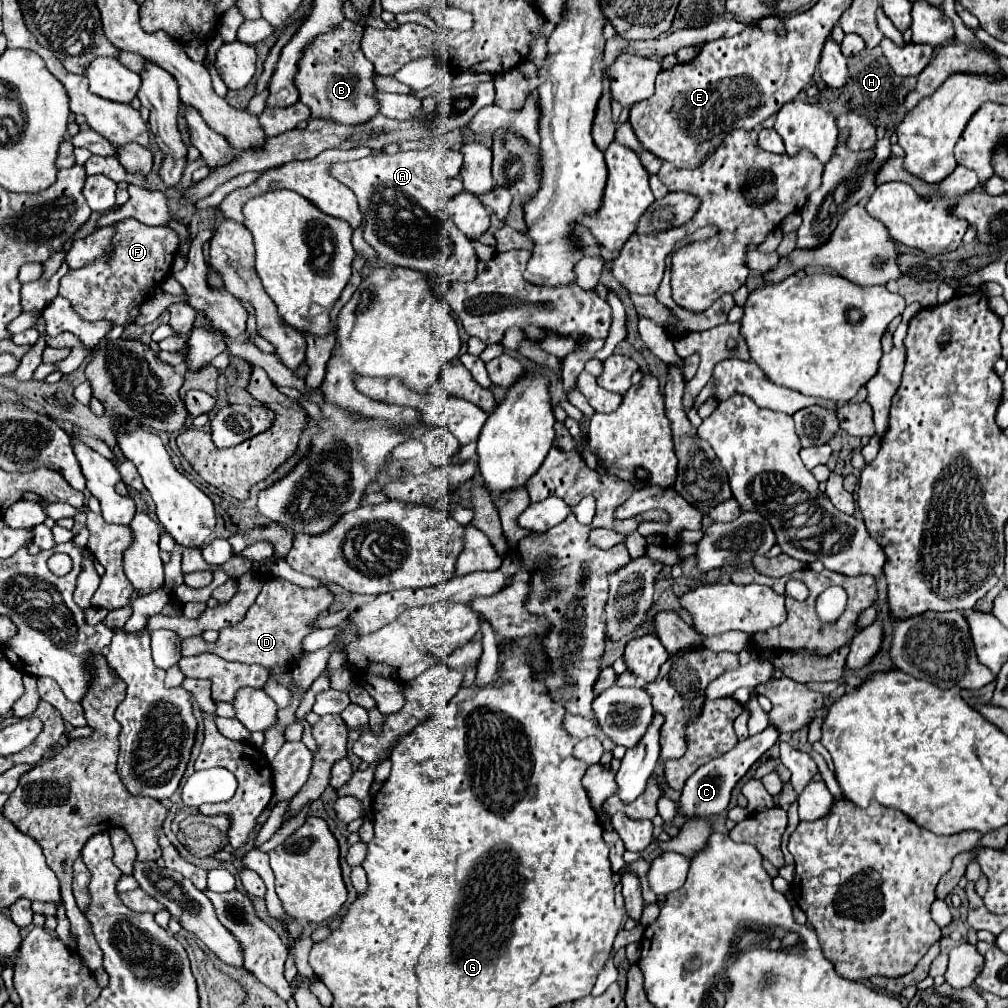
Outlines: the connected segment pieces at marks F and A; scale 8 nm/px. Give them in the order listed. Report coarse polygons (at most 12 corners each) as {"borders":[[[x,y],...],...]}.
{"borders":[[[136,219],[60,279],[84,321],[130,325],[168,275],[178,233]],[[384,147],[336,163],[380,261],[476,279],[474,245],[444,213],[446,151]]]}

